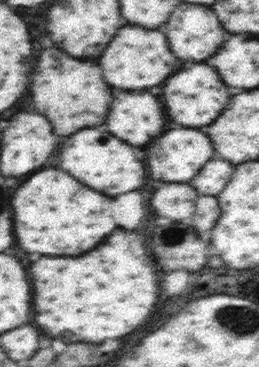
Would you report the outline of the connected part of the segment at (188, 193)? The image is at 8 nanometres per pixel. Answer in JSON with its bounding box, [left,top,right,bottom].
[152,182,198,222]

